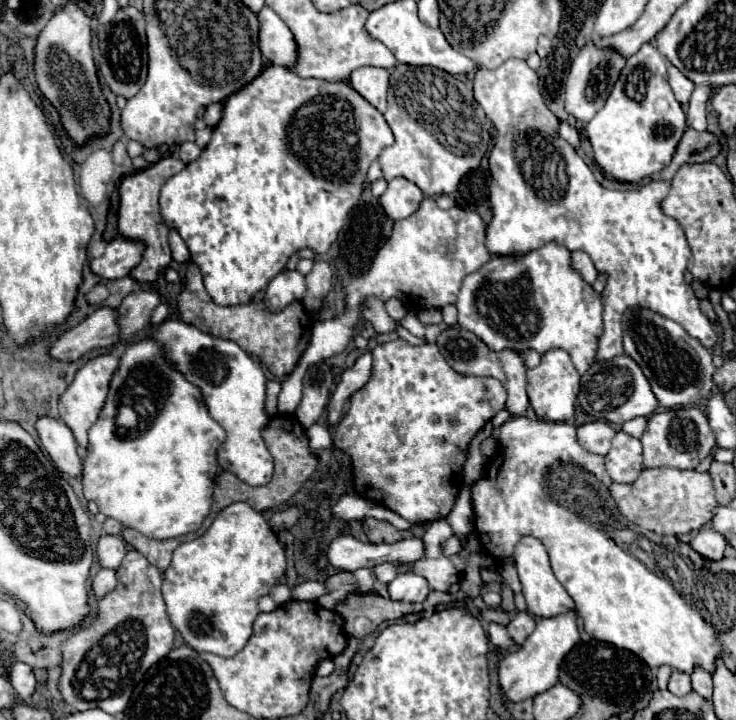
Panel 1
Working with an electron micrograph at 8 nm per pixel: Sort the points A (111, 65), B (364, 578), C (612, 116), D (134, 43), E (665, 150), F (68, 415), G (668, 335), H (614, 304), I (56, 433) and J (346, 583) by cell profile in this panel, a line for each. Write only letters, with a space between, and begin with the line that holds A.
A D
B
C E
F
G
H
I
J

